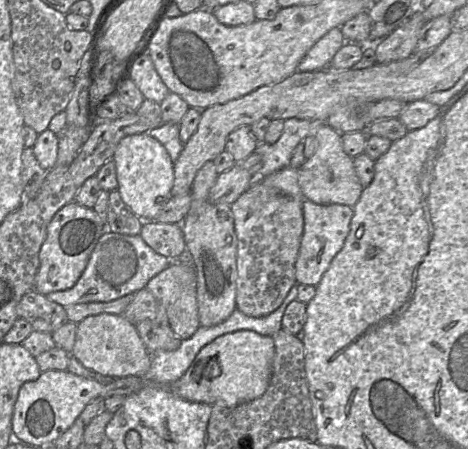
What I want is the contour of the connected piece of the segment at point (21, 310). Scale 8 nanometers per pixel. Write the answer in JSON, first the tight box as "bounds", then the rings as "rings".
{"bounds":[16,290,68,333],"rings":[[[35,290],[29,291],[20,299],[16,313],[18,318],[27,320],[33,331],[52,333],[68,322],[66,309],[52,302]]]}

